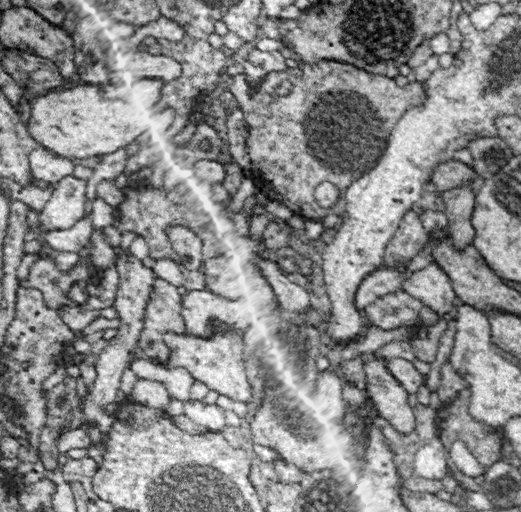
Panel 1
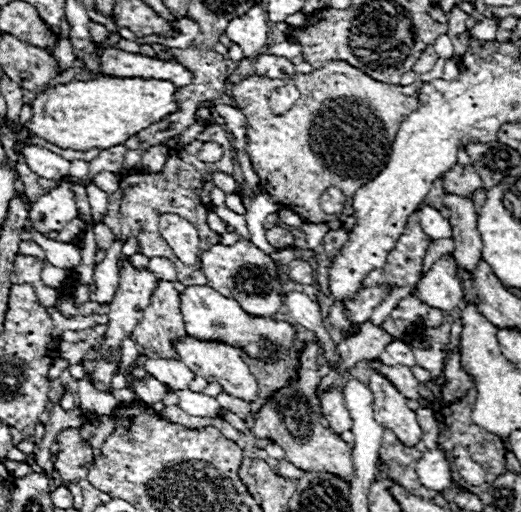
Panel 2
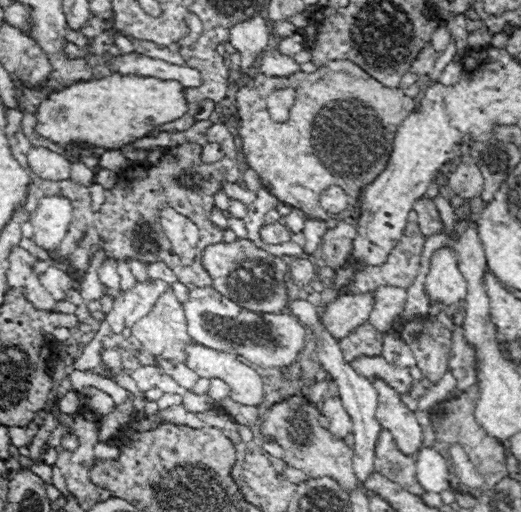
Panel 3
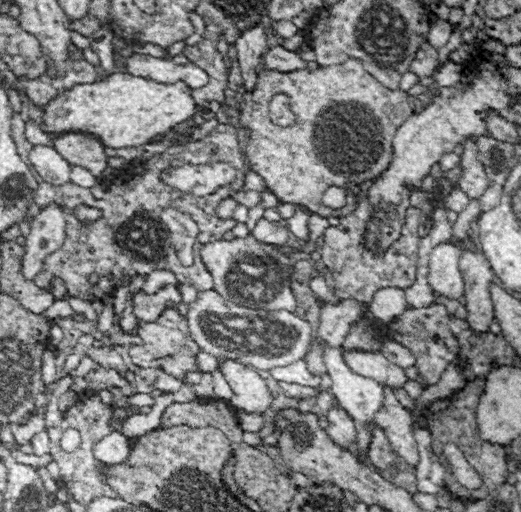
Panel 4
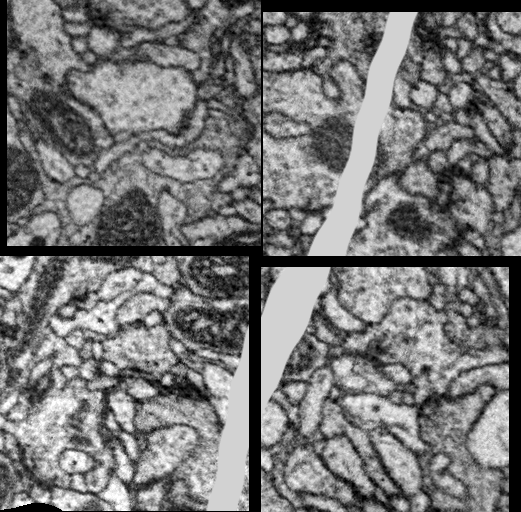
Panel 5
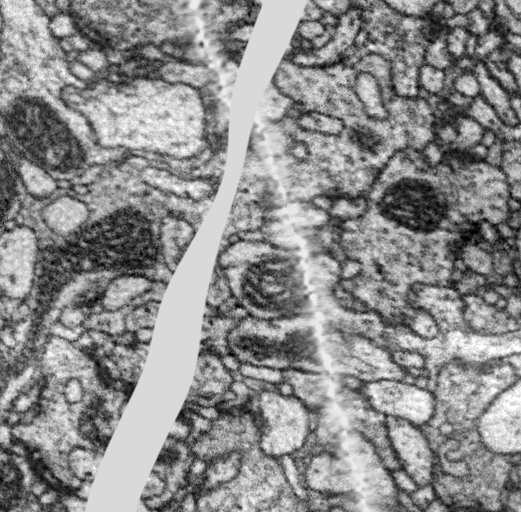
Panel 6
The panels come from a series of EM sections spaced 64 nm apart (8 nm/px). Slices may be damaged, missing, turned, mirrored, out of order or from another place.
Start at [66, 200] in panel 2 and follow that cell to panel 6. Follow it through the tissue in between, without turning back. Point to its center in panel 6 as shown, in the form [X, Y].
[8, 261]

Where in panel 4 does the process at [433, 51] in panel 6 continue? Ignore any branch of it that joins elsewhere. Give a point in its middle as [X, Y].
[426, 59]

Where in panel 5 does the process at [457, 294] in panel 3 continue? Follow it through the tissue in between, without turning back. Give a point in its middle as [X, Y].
[455, 276]

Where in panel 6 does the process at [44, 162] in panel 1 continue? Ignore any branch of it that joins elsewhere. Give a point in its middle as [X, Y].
[36, 181]

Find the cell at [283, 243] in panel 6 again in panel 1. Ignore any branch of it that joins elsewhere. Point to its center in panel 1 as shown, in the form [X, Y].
[277, 237]

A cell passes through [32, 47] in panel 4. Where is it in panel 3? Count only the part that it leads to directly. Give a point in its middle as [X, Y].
[24, 60]

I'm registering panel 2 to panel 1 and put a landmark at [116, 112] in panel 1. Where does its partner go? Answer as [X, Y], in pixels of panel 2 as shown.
[111, 106]

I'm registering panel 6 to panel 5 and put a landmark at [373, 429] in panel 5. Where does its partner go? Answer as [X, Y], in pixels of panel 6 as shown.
[388, 414]

